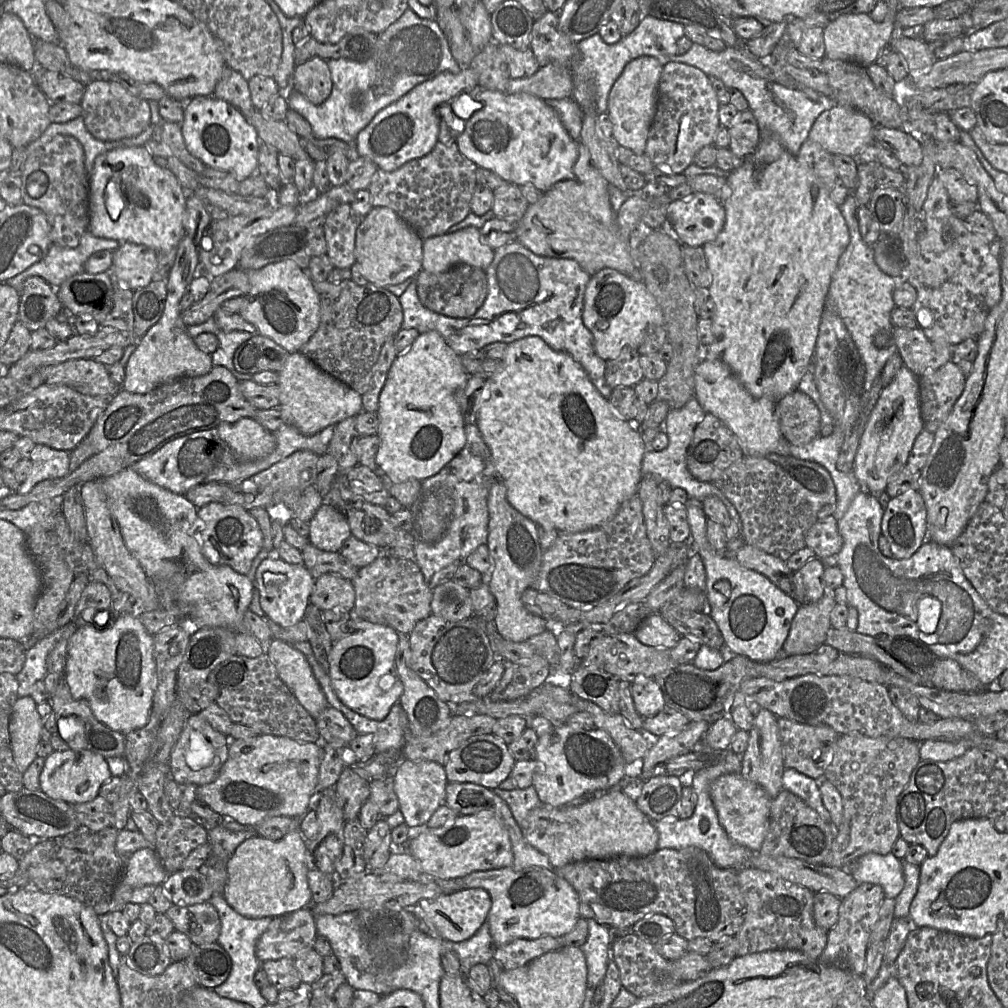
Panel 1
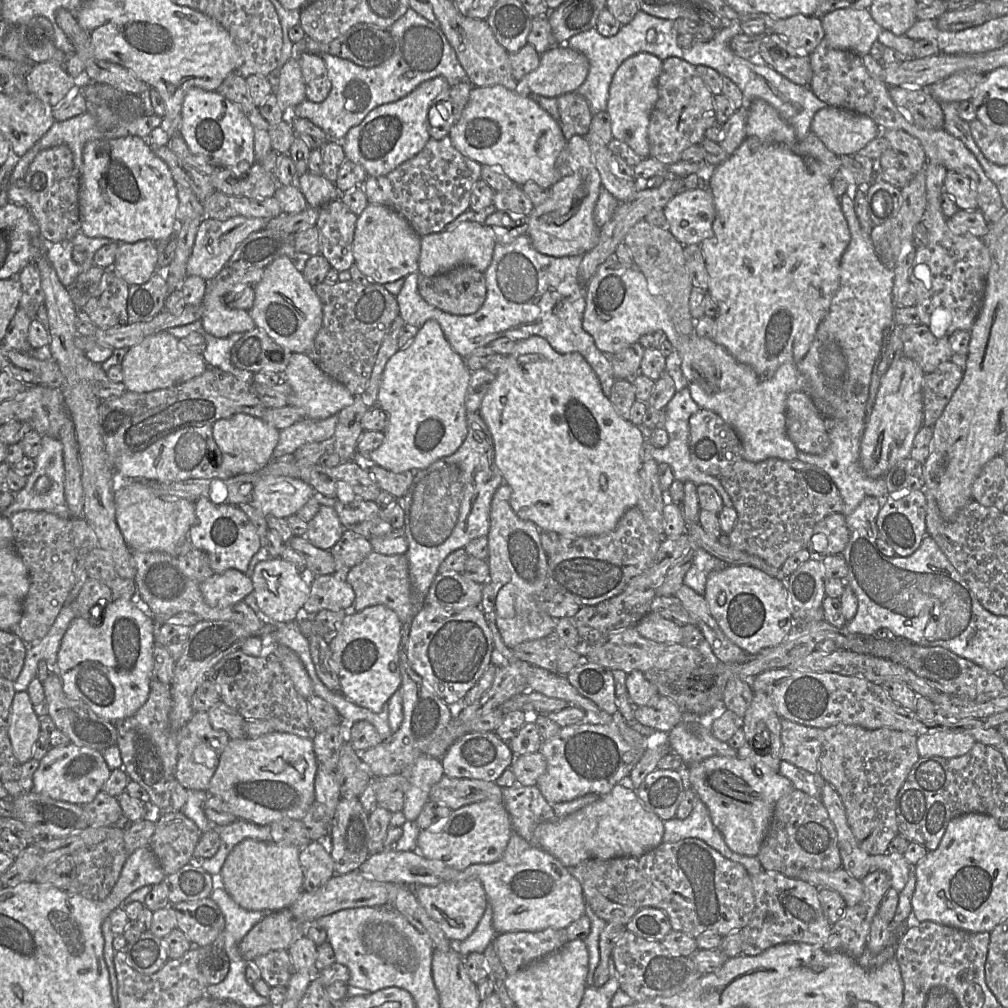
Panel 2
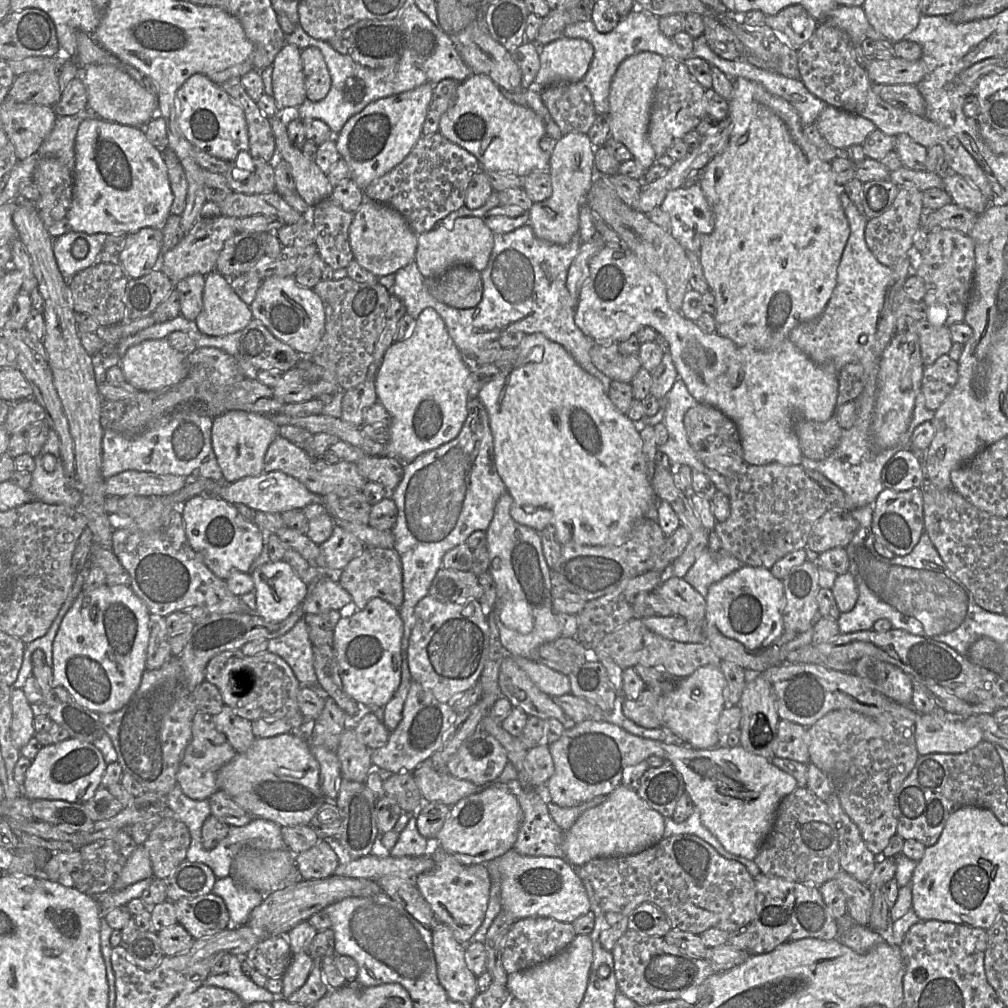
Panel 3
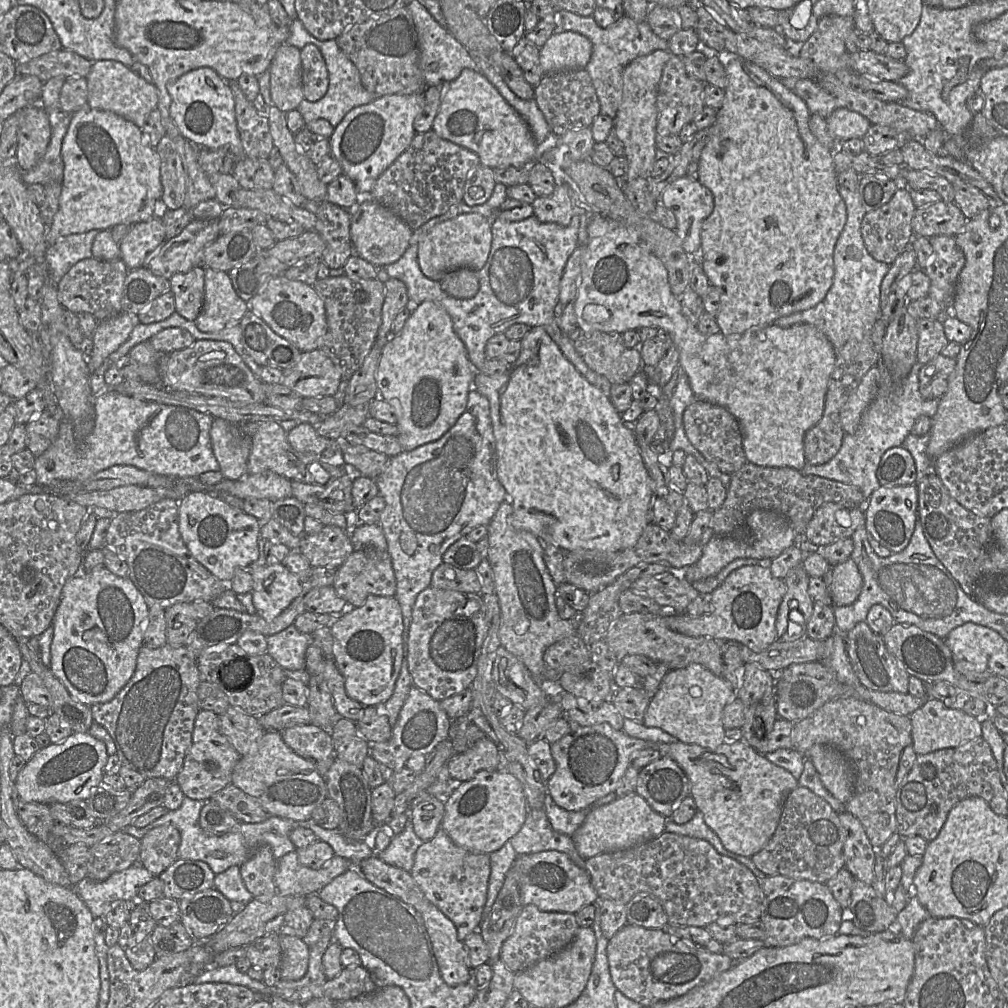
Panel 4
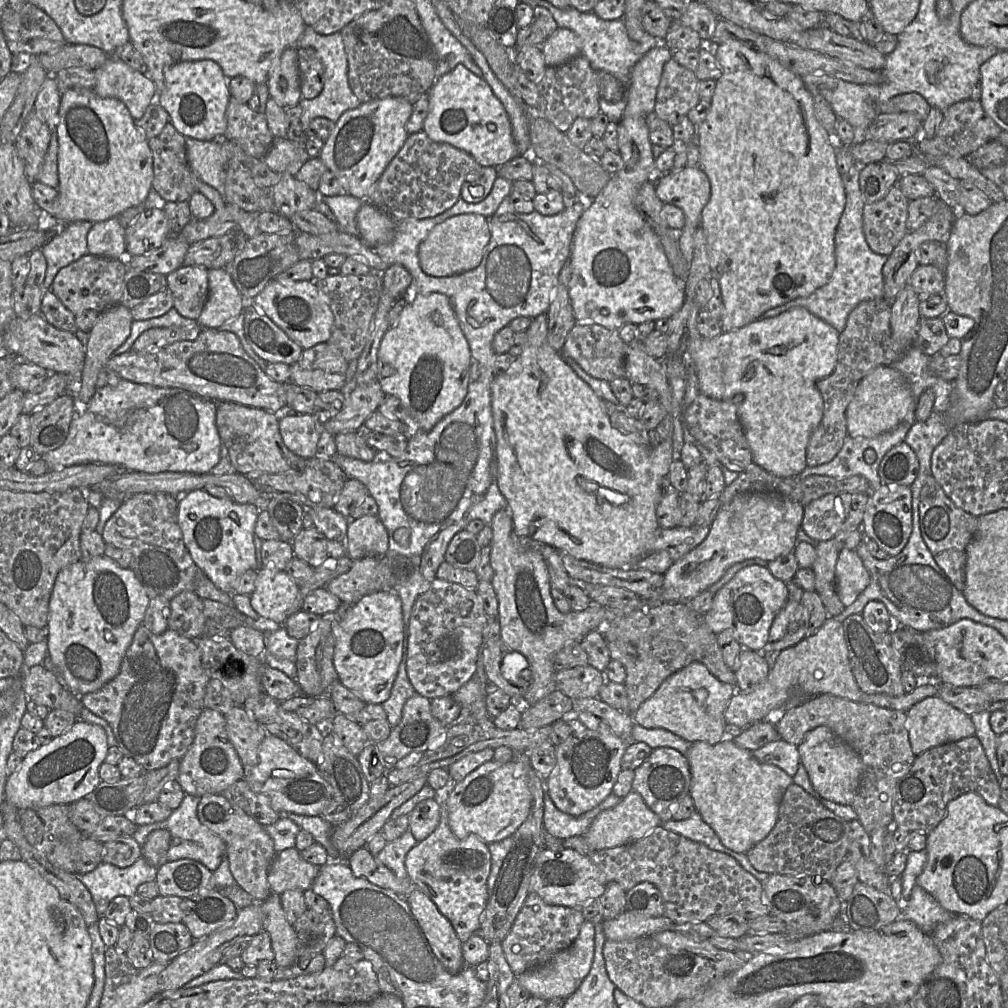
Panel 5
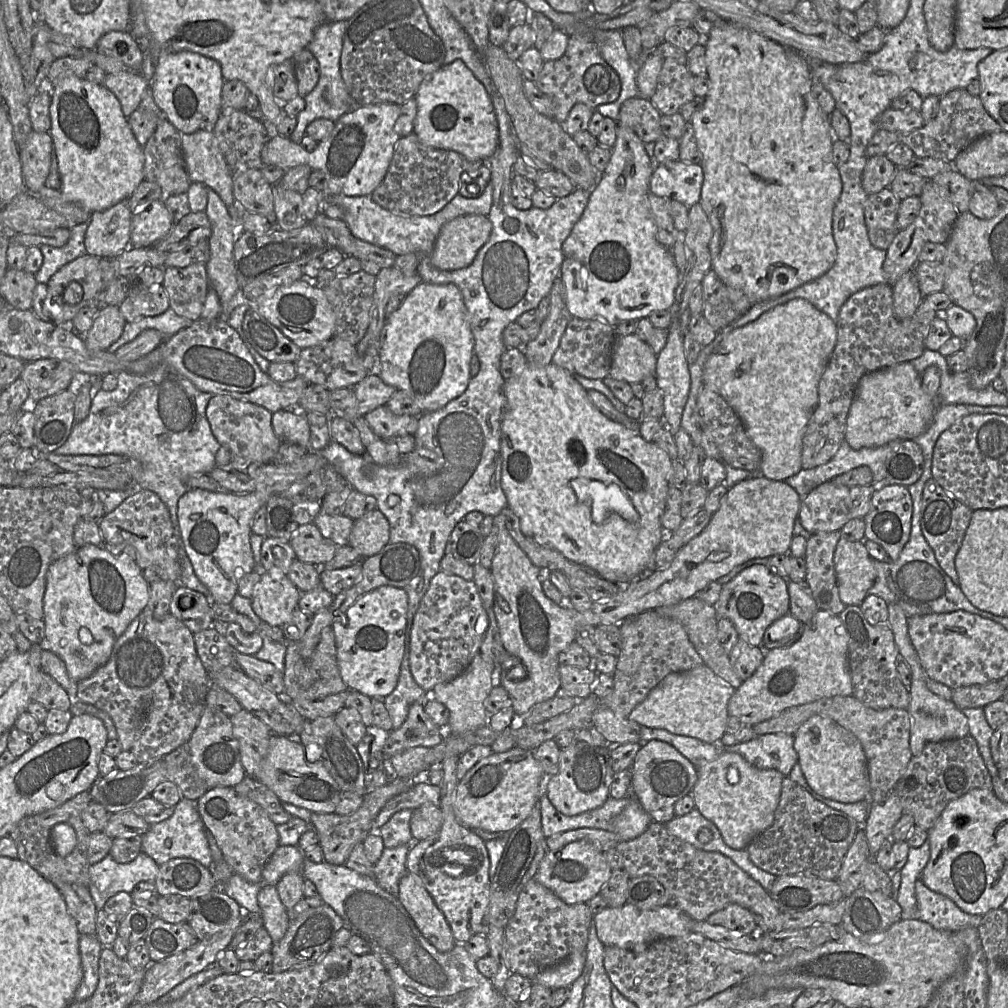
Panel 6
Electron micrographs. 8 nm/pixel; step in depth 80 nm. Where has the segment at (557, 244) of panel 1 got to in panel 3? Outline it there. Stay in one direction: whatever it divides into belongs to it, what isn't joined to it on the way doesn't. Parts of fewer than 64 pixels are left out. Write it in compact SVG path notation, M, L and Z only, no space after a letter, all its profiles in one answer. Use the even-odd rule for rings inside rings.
M572 132L562 135L551 145L550 176L551 196L533 203L529 210L530 221L537 238L559 245L568 244L579 233L579 212L586 201L592 182L596 177L595 147L587 134Z

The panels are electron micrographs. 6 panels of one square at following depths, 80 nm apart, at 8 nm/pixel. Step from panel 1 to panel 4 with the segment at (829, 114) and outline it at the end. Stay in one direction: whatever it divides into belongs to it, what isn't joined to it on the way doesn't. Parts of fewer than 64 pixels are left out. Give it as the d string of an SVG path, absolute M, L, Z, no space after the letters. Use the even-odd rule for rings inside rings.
M844 107L837 108L826 118L830 133L837 141L863 138L871 123L858 112Z

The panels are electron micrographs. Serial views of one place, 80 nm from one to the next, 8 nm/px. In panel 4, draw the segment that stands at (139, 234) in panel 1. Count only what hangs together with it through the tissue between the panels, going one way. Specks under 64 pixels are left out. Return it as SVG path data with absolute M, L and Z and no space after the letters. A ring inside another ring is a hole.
M89 106L81 108L72 114L61 154L64 163L62 192L59 209L51 226L46 227L45 238L48 245L54 244L61 236L94 229L111 229L122 223L131 225L147 221L154 215L155 203L163 195L160 157L156 149L149 145L147 135L133 122L111 111Z

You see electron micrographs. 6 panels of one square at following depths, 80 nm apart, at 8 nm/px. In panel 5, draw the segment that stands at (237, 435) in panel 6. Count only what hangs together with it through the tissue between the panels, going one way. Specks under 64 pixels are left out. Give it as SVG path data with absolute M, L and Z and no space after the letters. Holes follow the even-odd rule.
M223 401L216 405L216 427L228 451L233 470L250 480L262 474L300 473L307 459L291 452L283 442L279 419L270 411Z

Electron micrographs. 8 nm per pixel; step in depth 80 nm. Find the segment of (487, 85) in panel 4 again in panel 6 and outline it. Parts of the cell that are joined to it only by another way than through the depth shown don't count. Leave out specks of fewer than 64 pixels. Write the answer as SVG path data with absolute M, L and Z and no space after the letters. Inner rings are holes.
M456 59L427 76L415 95L417 115L413 133L426 146L452 150L469 161L489 160L499 143L492 98L465 63Z

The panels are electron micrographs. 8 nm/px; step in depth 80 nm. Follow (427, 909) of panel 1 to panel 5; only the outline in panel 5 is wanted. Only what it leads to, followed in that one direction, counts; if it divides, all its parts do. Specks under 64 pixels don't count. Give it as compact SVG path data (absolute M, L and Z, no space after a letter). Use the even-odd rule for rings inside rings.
M450 777L450 781L437 790L435 800L440 806L440 822L432 834L407 853L405 866L414 886L435 903L453 925L459 940L465 943L474 933L480 932L481 916L489 899L487 881L491 871L491 855L488 844L475 834L465 839L458 839L453 834L449 824L448 799L455 784ZM455 852L462 853L459 865L447 861L448 856Z

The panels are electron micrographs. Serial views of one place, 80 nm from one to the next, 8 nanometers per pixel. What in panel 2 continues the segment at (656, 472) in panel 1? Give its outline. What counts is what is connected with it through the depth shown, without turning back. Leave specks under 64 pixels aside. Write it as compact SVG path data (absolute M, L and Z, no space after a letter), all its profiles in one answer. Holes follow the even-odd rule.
M684 387L677 391L668 405L665 407L663 428L666 430L669 438L668 444L663 448L651 447L652 457L657 464L666 463L670 466L674 480L678 480L682 483L686 481L693 482L696 486L701 484L709 484L715 488L719 493L722 503L726 507L733 507L732 500L724 487L722 486L718 477L710 476L701 472L692 462L689 450L689 419L690 417L698 412L701 408L692 399L691 393L688 387Z

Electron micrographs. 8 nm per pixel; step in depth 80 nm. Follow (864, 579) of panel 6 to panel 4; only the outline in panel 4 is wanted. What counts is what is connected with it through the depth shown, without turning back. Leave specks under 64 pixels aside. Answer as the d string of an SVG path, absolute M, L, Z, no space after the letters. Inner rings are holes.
M852 558L831 567L830 594L834 606L853 604L862 587L862 575Z

